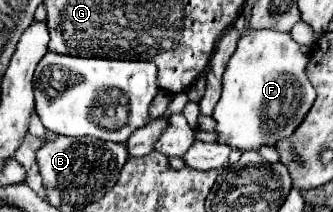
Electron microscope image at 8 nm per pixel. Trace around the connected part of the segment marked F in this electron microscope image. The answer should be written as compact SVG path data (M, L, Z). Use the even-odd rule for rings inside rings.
M248 31L238 41L238 49L230 57L222 79L222 97L214 109L218 141L250 151L292 135L316 99L314 87L304 75L306 63L308 47L298 45L290 33Z

